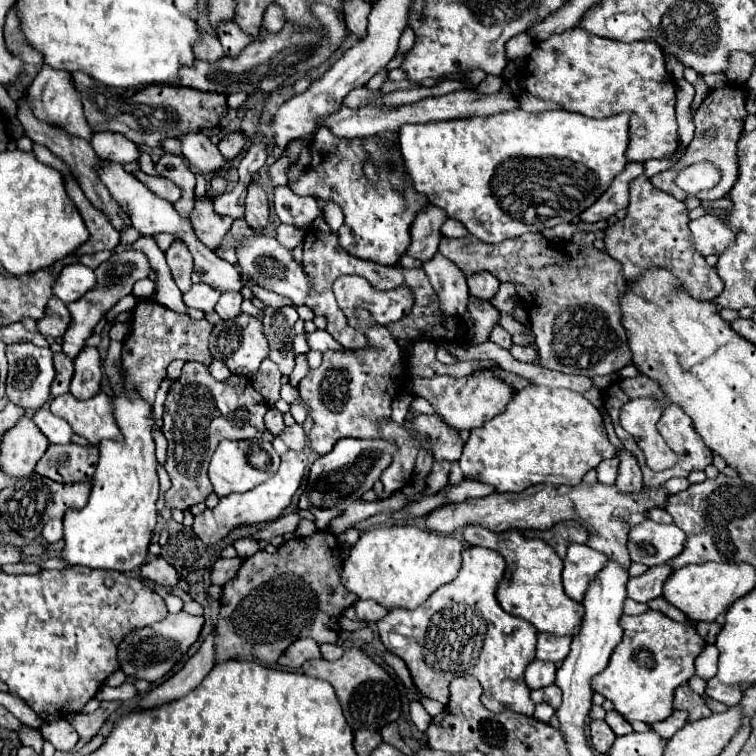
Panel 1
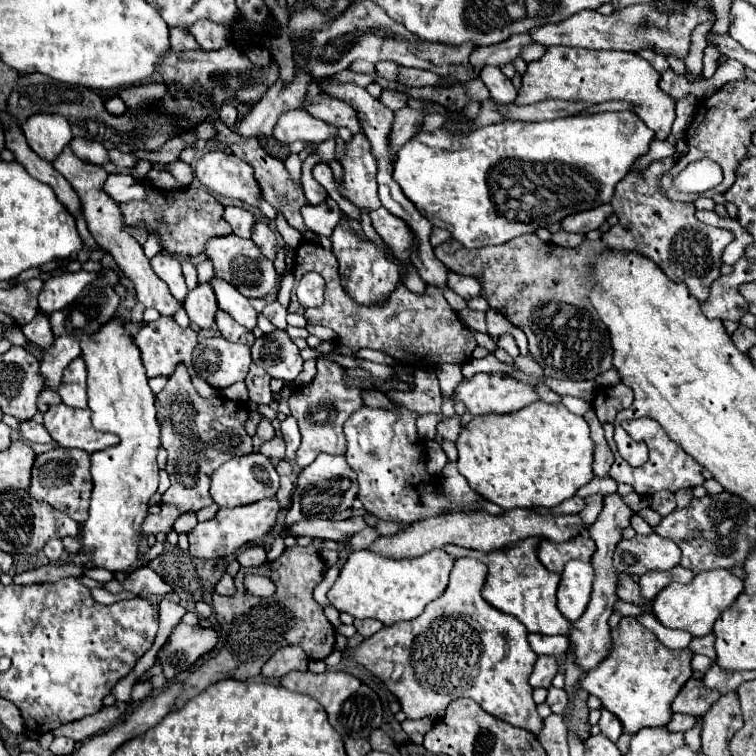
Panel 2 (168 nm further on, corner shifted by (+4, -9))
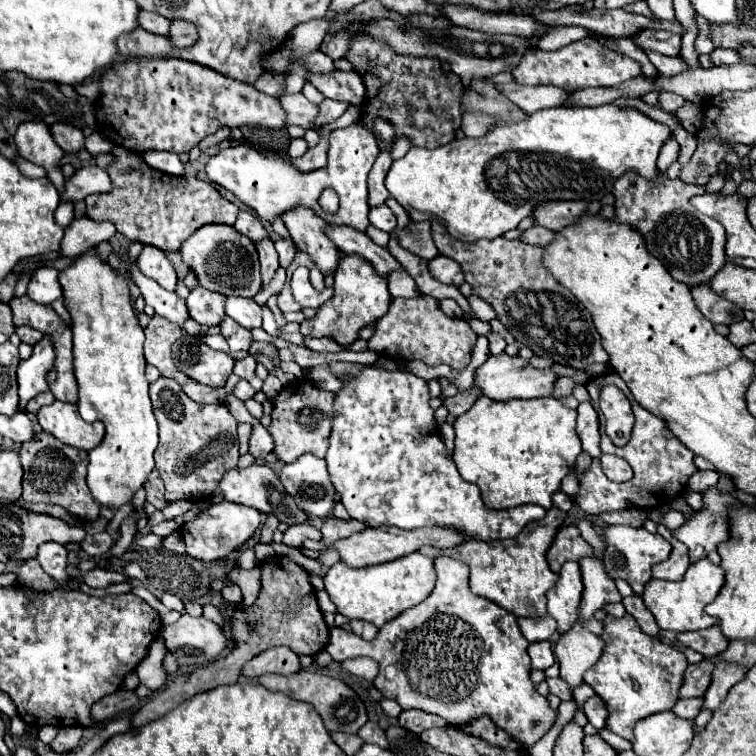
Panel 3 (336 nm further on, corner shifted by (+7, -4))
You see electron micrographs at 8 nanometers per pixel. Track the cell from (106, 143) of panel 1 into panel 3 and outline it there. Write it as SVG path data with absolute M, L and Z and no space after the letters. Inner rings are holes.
M53 124L51 126L53 138L55 142L67 152L67 154L75 154L79 150L85 148L85 136L79 128L75 126L67 126L67 124Z

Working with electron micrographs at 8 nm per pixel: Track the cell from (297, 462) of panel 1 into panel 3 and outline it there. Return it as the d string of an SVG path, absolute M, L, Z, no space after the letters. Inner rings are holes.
M227 500L219 504L211 504L209 510L201 512L193 522L185 522L181 526L181 538L187 546L187 554L199 560L207 560L207 562L229 556L233 550L241 548L249 538L255 536L257 528L261 526L261 516L263 512L259 512L257 508L233 504Z

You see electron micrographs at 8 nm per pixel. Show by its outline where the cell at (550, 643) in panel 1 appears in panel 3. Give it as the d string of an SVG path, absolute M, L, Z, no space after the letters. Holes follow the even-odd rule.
M547 616L547 618L519 618L517 622L521 626L523 636L529 642L549 640L557 632L557 622L551 616Z

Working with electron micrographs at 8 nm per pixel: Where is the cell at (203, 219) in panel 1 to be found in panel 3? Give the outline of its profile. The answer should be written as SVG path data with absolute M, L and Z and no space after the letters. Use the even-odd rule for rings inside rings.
M123 146L113 148L113 154L117 156L117 162L107 170L111 174L113 190L85 198L89 218L97 222L109 220L125 238L157 246L163 252L177 252L201 226L235 224L239 212L237 206L227 202L211 184L197 178L169 176L153 170L139 154L123 150Z

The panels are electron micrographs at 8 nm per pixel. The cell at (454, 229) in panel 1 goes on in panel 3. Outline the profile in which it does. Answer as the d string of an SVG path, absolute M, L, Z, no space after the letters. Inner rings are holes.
M409 222L409 226L399 234L399 244L425 260L433 260L437 256L429 222Z

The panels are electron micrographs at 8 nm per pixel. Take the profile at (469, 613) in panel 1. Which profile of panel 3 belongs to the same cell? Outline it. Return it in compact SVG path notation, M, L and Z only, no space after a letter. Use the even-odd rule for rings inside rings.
M441 556L435 560L435 568L437 584L433 592L421 604L409 608L395 620L381 626L375 640L367 642L353 632L333 628L327 652L337 662L359 656L373 658L379 664L379 674L373 680L375 688L383 692L385 698L395 700L403 710L413 708L437 714L449 724L463 724L477 718L479 714L487 714L515 740L523 742L525 746L533 746L549 732L555 722L555 714L549 708L549 702L537 694L535 684L531 682L531 660L527 652L529 642L523 638L515 614L507 612L487 598L475 596L469 590L469 566L465 562Z

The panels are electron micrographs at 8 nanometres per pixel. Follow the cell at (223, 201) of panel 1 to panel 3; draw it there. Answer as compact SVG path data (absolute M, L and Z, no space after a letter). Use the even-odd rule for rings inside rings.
M241 210L241 212L239 212L237 222L235 222L235 230L237 230L237 232L241 232L241 234L245 234L247 238L251 238L253 242L257 242L259 238L269 236L269 232L267 232L267 230L265 230L265 226L261 224L261 220L259 220L255 214L245 212L245 210Z

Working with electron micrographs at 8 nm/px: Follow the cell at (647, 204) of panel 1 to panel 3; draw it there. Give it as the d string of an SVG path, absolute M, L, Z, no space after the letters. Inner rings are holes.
M635 170L623 174L619 180L615 180L613 184L613 194L615 194L615 220L619 224L629 224L633 226L637 232L641 232L641 236L647 236L655 232L655 244L651 246L651 250L655 248L655 258L663 262L663 266L669 270L669 274L677 280L683 282L687 286L697 286L703 282L709 282L727 262L725 258L725 240L727 234L723 230L723 226L719 226L717 220L699 214L691 204L691 196L695 194L703 194L705 188L701 186L693 186L693 184L685 184L681 180L671 180L665 174L659 174L657 182L651 182L647 178L643 178L641 174L637 174Z

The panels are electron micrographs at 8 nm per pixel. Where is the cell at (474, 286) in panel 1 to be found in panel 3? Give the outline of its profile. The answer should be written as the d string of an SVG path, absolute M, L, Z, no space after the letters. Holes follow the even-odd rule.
M437 256L429 262L429 272L433 274L433 278L437 278L443 284L453 284L453 286L461 286L465 282L463 270L461 266L447 258L447 256Z

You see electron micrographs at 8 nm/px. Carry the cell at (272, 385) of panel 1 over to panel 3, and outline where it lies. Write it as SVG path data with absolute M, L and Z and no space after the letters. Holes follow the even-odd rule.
M247 356L247 358L243 358L243 360L237 360L235 362L235 374L239 376L239 378L243 378L243 380L247 380L257 392L263 388L263 380L261 378L257 378L257 374L255 374L255 366L257 366L257 362L255 362L255 358L251 358L251 356Z

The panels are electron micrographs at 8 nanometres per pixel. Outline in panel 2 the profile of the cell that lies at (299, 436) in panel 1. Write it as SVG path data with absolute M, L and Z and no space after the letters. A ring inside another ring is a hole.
M272 437L270 441L266 441L262 447L260 447L260 453L266 455L268 459L276 457L276 459L284 459L284 439L280 437Z

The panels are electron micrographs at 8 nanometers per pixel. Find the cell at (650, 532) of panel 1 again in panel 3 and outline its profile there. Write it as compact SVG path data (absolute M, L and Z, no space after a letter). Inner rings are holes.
M605 526L605 540L607 540L607 550L605 550L605 568L609 576L615 578L625 578L635 594L643 594L645 584L651 580L651 566L659 564L669 558L671 554L671 544L659 536L651 534L645 528L631 528L631 526Z

